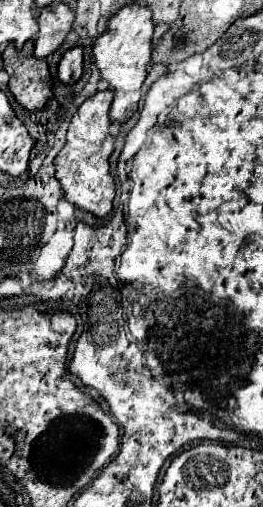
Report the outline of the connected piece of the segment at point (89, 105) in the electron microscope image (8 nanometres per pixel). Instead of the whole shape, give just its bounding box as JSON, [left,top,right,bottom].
[54,90,114,218]

